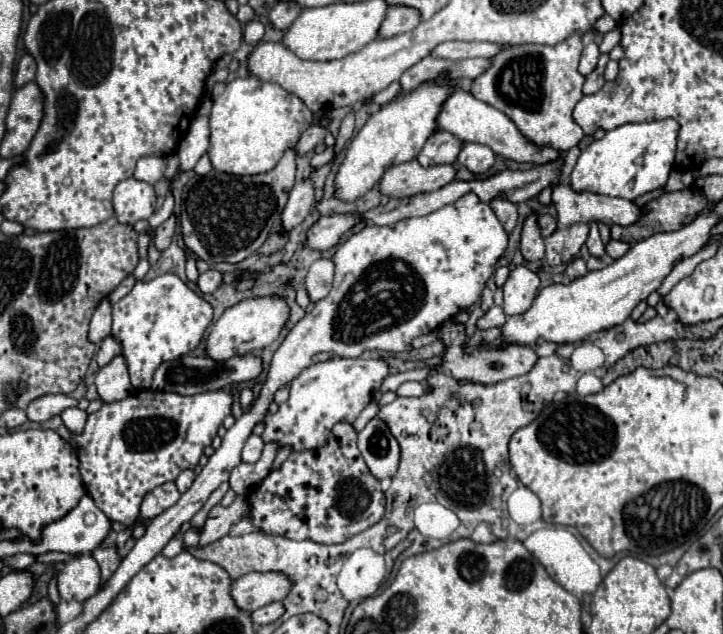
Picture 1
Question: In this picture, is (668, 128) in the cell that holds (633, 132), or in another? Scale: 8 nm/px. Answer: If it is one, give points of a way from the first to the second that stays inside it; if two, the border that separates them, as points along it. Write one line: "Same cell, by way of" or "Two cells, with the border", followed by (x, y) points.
Same cell, by way of (658, 130)

